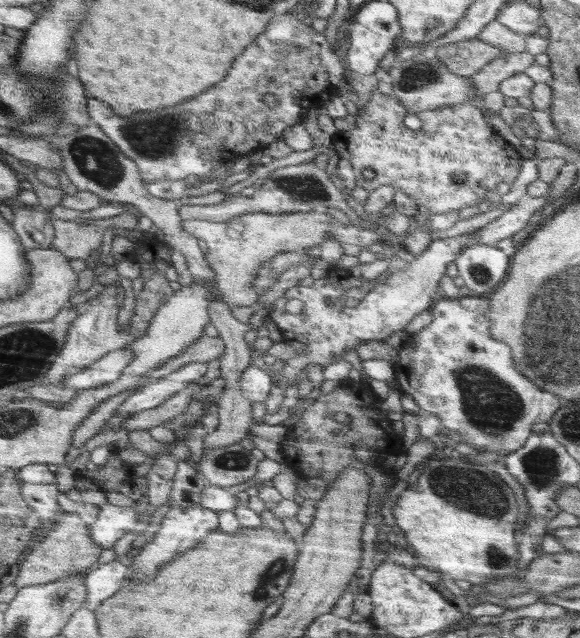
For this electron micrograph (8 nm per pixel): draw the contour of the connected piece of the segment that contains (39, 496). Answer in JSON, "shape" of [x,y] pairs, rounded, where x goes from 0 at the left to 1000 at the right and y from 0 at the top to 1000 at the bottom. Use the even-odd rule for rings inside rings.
{"shape":[[[40,755],[38,776],[45,787],[78,815],[91,815],[105,798],[98,785],[98,760]]]}

